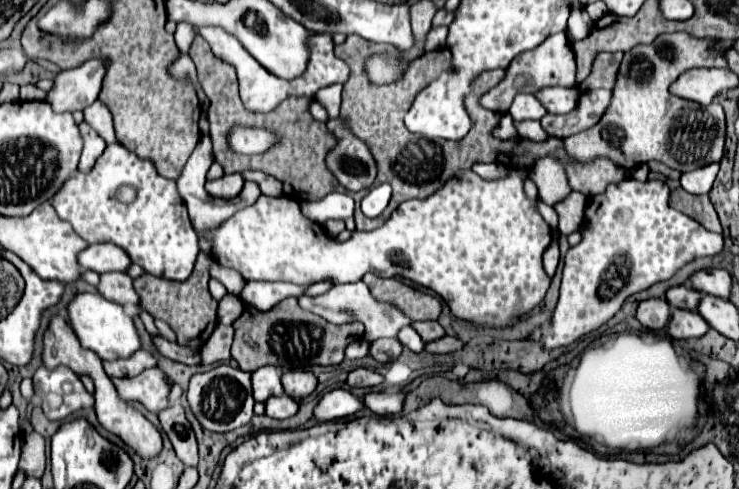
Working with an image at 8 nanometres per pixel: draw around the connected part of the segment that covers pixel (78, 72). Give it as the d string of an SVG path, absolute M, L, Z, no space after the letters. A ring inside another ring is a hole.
M91 59L75 69L59 73L55 77L55 87L47 95L47 103L57 113L83 111L97 99L107 65L105 59Z

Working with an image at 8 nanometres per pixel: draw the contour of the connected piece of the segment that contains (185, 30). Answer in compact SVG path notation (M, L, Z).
M179 23L179 25L177 25L175 43L177 43L177 47L179 47L181 53L189 55L189 49L191 49L191 45L193 45L195 35L197 35L197 31L195 31L193 25L187 25L187 23Z

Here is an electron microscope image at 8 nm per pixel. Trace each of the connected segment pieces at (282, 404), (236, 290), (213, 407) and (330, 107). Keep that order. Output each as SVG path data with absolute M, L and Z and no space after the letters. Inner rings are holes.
M289 395L269 397L265 403L265 415L273 419L289 419L299 411L299 403Z
M212 259L210 267L210 276L220 281L227 289L227 292L234 295L239 295L246 283L239 272L221 266L214 259Z
M217 365L211 371L197 373L191 377L187 399L191 405L191 411L195 413L197 421L207 431L215 433L227 433L237 427L243 427L253 417L253 387L251 387L251 373L243 373L241 369L233 369L229 365Z
M329 85L317 91L315 99L327 107L329 119L335 119L339 115L339 105L341 105L341 85Z

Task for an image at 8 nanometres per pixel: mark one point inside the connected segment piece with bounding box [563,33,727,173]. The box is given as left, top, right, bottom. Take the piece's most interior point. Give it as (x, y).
(643, 124)

